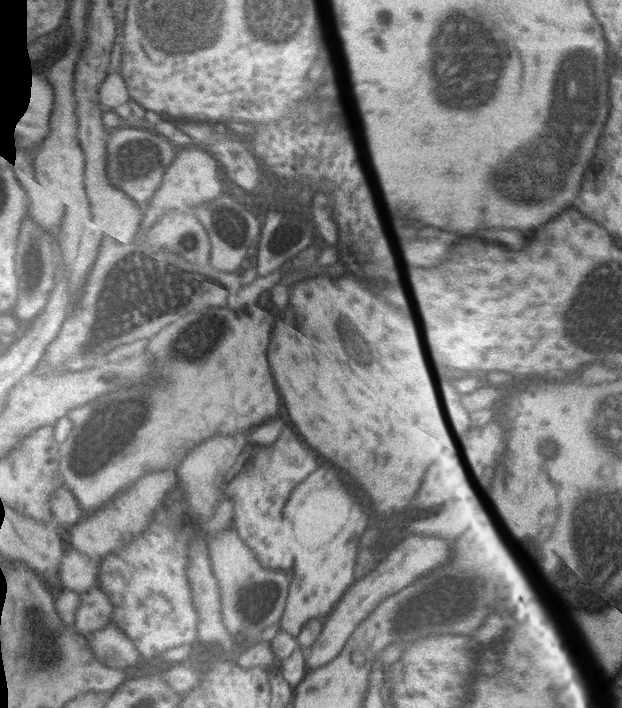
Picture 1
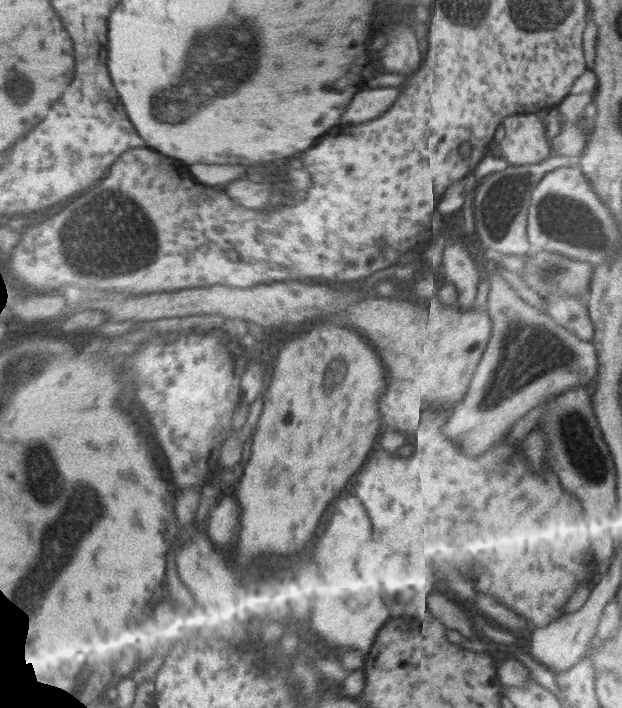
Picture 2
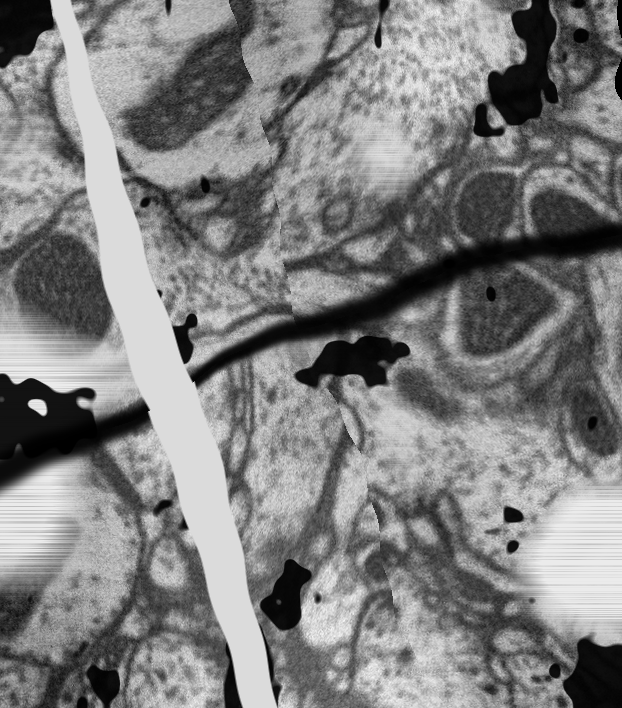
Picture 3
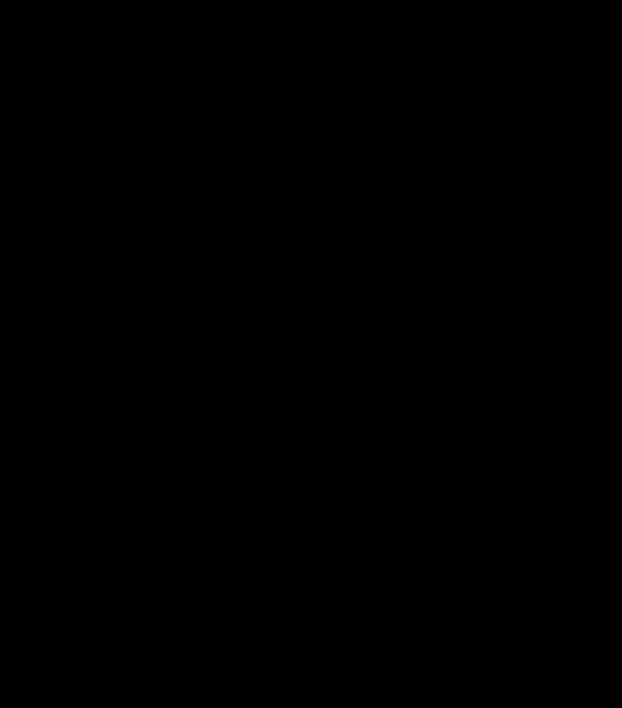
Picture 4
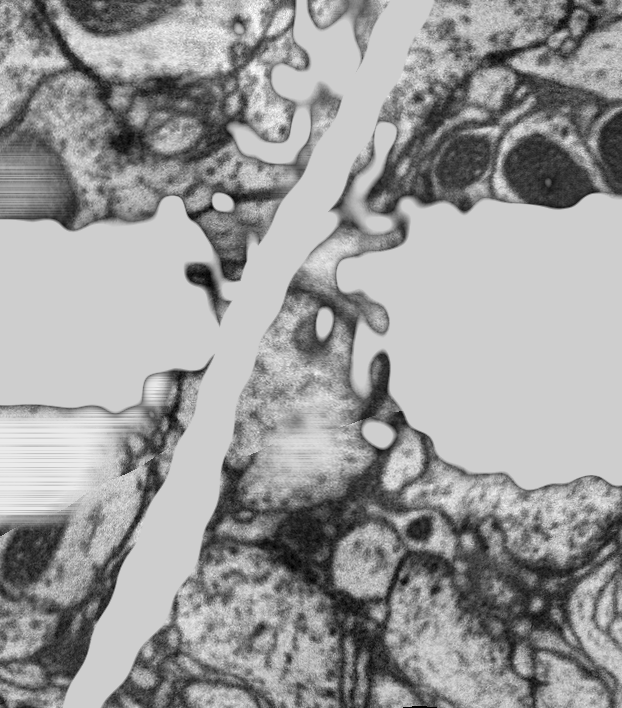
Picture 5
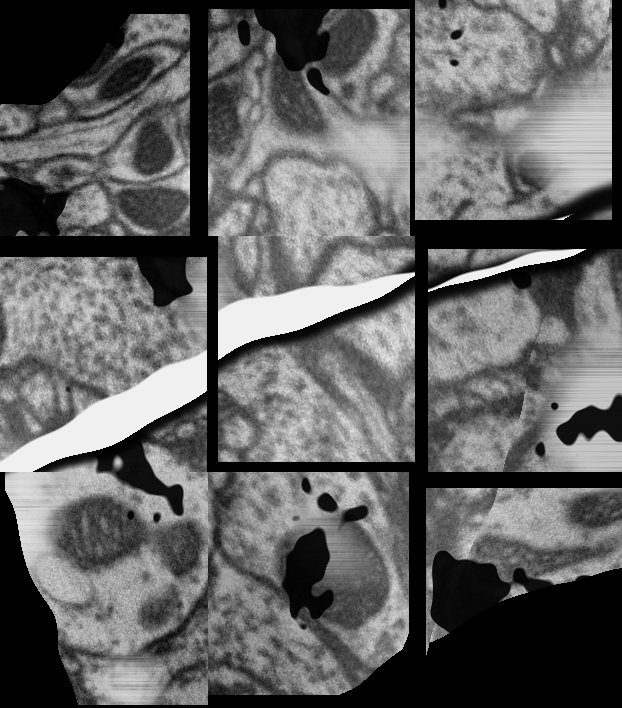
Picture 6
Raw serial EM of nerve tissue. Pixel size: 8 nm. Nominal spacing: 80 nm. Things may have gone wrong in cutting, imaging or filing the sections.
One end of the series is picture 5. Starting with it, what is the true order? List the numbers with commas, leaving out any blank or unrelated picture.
5, 3, 2, 6, 1

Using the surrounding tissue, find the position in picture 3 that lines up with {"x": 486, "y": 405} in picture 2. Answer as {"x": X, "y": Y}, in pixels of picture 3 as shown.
{"x": 468, "y": 348}

